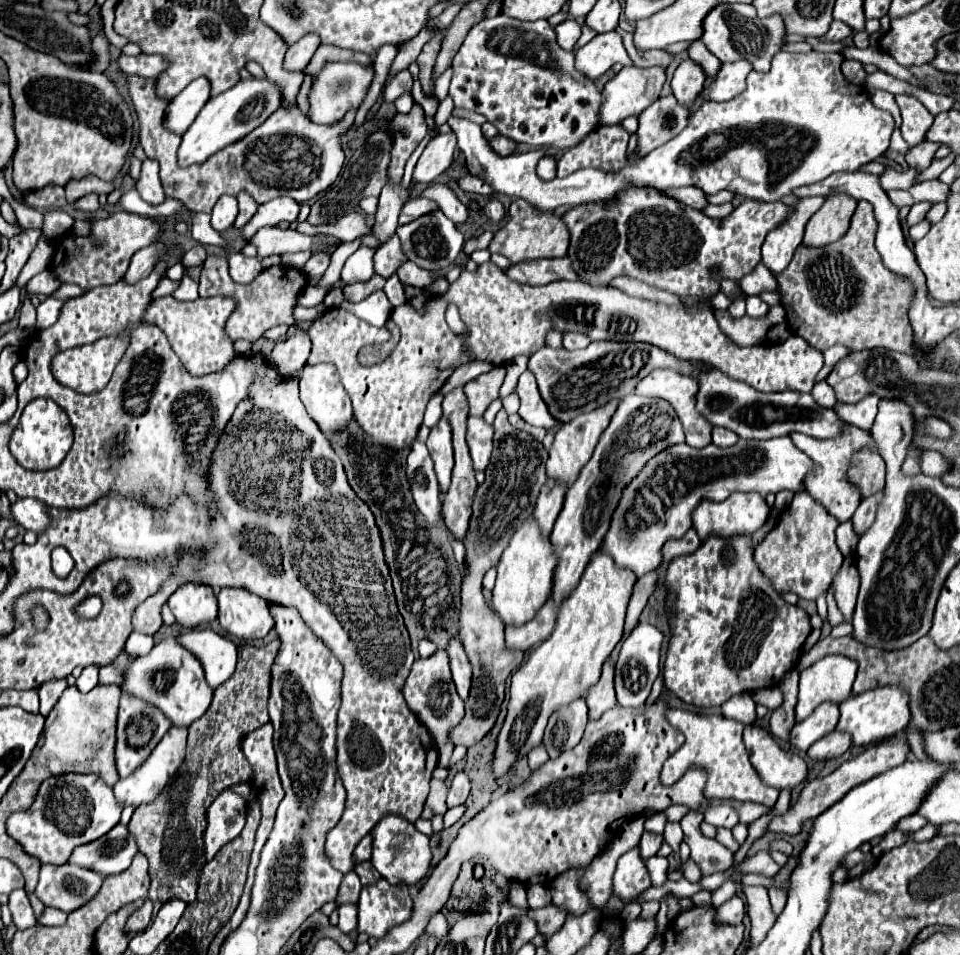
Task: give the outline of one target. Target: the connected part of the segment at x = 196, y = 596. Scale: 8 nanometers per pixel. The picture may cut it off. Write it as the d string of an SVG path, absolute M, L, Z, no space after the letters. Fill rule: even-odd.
M185 583L169 599L169 607L183 627L197 627L217 619L217 597L207 585Z

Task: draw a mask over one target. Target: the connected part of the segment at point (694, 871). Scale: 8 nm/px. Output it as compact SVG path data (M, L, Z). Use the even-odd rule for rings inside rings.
M691 859L681 861L681 869L683 869L685 879L689 879L691 883L699 883L699 881L701 881L701 869L699 869Z

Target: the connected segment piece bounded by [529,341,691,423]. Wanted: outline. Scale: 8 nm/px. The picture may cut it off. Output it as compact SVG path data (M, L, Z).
M591 341L589 347L583 351L541 347L529 359L529 369L537 379L539 393L549 413L559 423L567 423L581 413L595 411L615 397L623 399L655 367L673 367L681 373L691 373L691 369L687 369L687 361L681 361L671 353L663 353L663 349L655 349L655 345L645 343Z

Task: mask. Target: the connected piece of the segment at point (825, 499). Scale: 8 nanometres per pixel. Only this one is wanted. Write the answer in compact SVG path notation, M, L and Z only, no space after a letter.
M845 423L843 433L837 437L831 437L831 439L815 441L813 437L807 437L803 433L791 433L791 439L793 439L795 447L813 461L813 469L805 475L805 481L803 481L805 491L811 495L811 499L815 503L823 505L825 511L831 517L835 517L839 523L849 521L859 505L859 491L845 479L845 473L851 467L851 457L853 457L855 449L861 449L863 445L871 445L871 449L875 449L875 441L873 441L871 433L865 433L865 431Z

